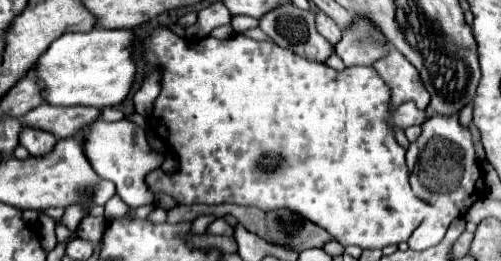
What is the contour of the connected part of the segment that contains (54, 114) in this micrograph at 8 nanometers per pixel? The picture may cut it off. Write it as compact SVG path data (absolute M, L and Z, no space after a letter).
M43 102L25 114L23 126L45 130L57 138L73 138L87 124L97 120L99 112L99 108L53 108Z

